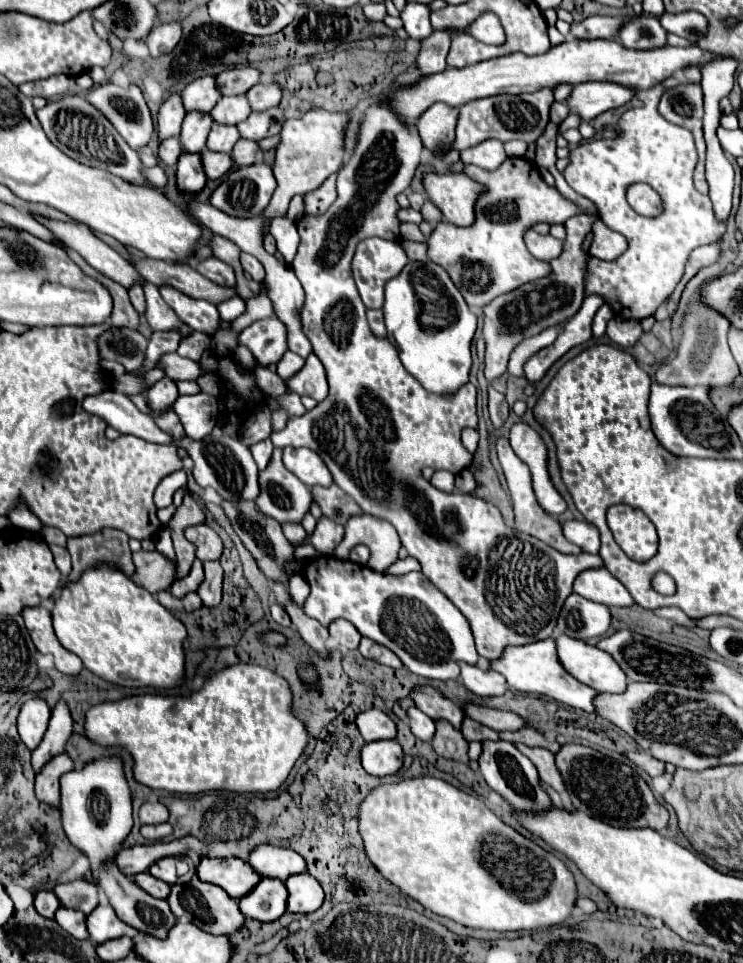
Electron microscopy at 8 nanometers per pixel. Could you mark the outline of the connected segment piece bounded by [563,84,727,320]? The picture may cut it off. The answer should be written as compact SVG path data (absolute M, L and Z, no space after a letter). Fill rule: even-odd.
M657 84L649 90L641 90L637 96L643 102L641 108L627 110L619 128L621 134L613 140L589 140L579 144L569 154L569 164L563 172L567 184L589 198L603 222L627 238L629 248L613 262L589 260L587 294L601 294L613 312L623 318L643 320L661 306L683 276L687 256L699 244L717 242L725 224L715 218L709 196L703 196L693 186L693 170L697 164L697 152L689 130L667 122L659 110L659 98L663 86ZM635 182L649 184L663 200L665 212L661 218L641 218L625 200L625 192Z

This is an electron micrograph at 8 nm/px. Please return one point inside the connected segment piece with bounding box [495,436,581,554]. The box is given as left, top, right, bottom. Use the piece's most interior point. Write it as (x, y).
(532, 519)

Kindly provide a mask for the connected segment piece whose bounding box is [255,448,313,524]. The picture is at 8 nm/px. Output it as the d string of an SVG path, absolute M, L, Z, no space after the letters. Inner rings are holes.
M275 448L269 466L259 474L261 494L255 502L265 516L277 520L279 524L297 524L309 512L313 498L309 488L285 470L282 455L283 450Z

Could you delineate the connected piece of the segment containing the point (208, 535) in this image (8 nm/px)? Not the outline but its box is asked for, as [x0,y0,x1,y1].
[185,524,223,562]

